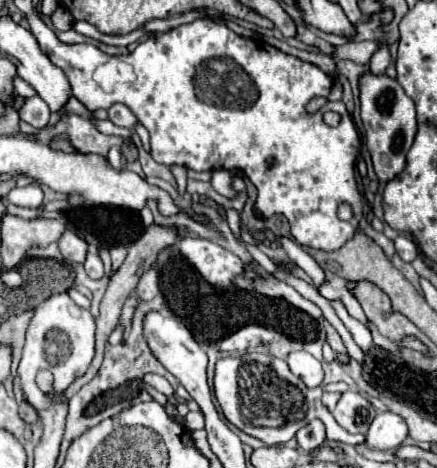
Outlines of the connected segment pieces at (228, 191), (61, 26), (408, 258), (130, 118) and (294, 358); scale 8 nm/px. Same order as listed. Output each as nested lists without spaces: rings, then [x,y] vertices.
[[[215,170],[211,184],[225,198],[235,198],[237,196],[237,192],[231,186],[233,184],[233,174],[229,170]]]
[[[57,8],[55,14],[50,18],[53,20],[53,24],[55,24],[57,30],[69,30],[73,26],[73,22],[75,22],[73,16],[71,16],[71,12],[67,8]]]
[[[399,236],[395,240],[395,250],[401,256],[401,260],[405,260],[405,262],[413,262],[417,258],[417,244],[407,236]]]
[[[113,104],[109,110],[107,110],[107,118],[115,124],[115,126],[127,126],[127,128],[133,128],[137,124],[137,118],[135,114],[123,106],[123,104]]]
[[[291,352],[287,358],[287,364],[295,376],[299,376],[305,386],[315,388],[323,382],[323,368],[317,358],[313,358],[309,352]]]

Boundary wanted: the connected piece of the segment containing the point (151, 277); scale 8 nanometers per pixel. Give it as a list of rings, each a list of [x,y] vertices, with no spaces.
[[[149,268],[141,276],[141,280],[137,284],[137,294],[139,294],[141,300],[151,300],[151,298],[155,298],[157,292],[159,292],[159,276],[157,276],[157,270],[155,268]]]

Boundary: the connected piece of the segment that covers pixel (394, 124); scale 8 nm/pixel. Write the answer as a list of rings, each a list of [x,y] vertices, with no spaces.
[[[363,74],[359,84],[361,84],[361,118],[365,126],[367,150],[371,154],[377,178],[381,182],[389,182],[395,176],[399,176],[405,168],[405,156],[417,132],[415,106],[413,100],[401,88],[401,84],[397,80],[391,80],[389,76]]]

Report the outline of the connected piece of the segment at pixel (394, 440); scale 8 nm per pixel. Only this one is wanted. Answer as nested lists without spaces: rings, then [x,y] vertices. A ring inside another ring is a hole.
[[[381,412],[375,416],[367,432],[367,448],[371,450],[393,450],[399,448],[409,436],[405,418],[395,412]]]

